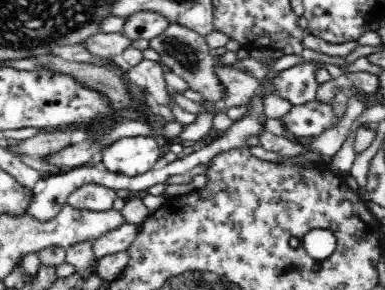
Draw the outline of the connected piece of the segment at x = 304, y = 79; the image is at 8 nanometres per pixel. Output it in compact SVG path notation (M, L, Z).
M303 63L276 72L271 84L274 93L294 105L305 105L316 99L316 91L320 86L315 80L316 63Z

